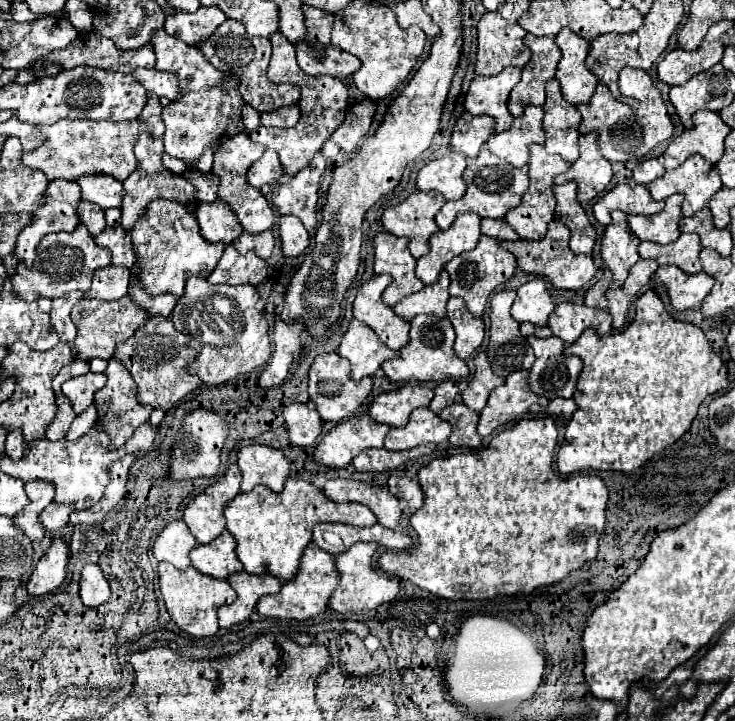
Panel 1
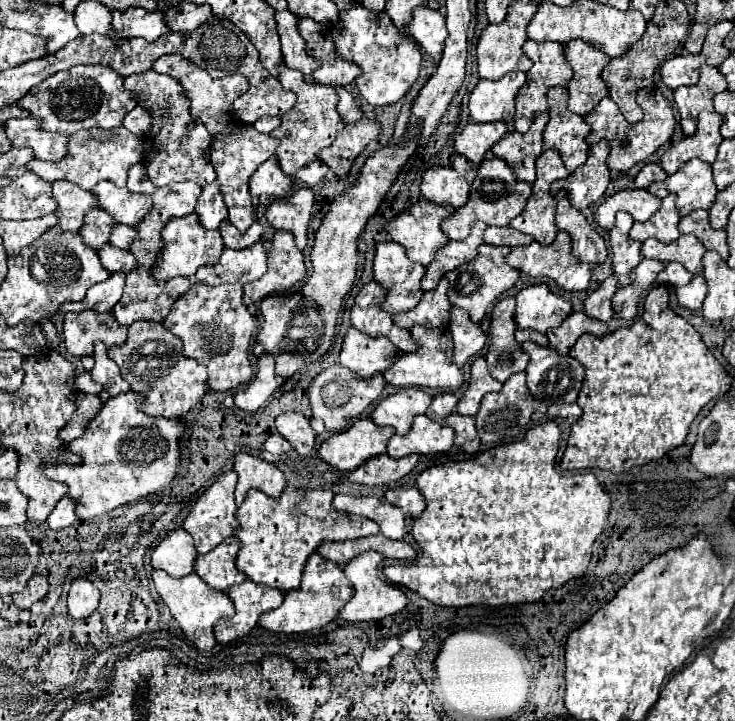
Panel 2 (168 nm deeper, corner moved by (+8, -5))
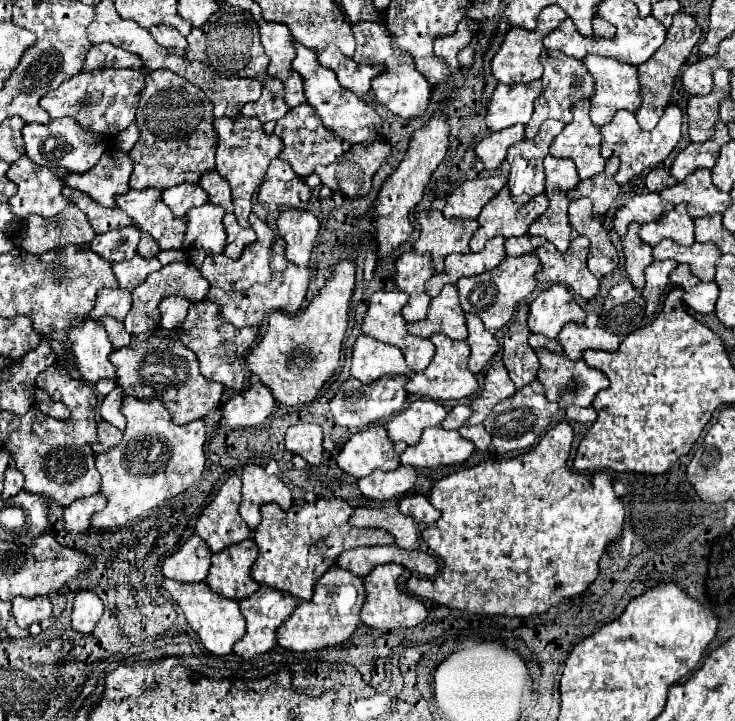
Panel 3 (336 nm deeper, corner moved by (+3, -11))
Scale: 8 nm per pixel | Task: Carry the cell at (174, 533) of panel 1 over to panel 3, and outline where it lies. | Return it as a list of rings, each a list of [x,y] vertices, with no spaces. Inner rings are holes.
[[[193,534],[173,556],[163,564],[163,576],[181,582],[203,582],[209,574],[211,552],[207,542]]]

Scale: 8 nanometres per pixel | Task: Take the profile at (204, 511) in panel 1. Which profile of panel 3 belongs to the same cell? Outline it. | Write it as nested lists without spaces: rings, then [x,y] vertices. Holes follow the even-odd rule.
[[[229,476],[215,500],[197,520],[197,534],[209,544],[211,552],[221,552],[227,544],[237,544],[251,536],[249,526],[239,516],[241,478]]]

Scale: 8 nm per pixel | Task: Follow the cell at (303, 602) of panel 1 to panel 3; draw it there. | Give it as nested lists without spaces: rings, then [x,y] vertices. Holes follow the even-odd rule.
[[[331,566],[315,584],[313,598],[309,602],[299,602],[291,618],[277,630],[279,646],[291,652],[313,652],[343,644],[361,624],[359,612],[363,608],[363,600],[365,600],[363,580],[351,576],[351,572],[339,566]]]

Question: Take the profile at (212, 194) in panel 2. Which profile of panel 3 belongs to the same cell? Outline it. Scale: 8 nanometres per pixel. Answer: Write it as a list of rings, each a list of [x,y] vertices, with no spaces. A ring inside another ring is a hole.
[[[215,170],[207,172],[207,176],[203,176],[203,180],[199,180],[199,186],[209,194],[211,204],[223,206],[227,212],[233,212],[231,188],[229,188],[227,180],[223,180],[223,176],[219,176],[219,172],[215,172]]]

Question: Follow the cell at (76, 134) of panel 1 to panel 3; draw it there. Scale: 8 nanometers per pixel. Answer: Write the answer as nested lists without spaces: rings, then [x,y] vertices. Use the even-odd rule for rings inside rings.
[[[113,144],[89,172],[65,176],[63,182],[65,186],[91,194],[91,198],[101,206],[115,208],[115,196],[129,192],[131,172],[133,162],[129,154]]]

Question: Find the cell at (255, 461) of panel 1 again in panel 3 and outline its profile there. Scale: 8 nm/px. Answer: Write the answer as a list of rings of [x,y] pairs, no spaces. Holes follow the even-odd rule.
[[[247,464],[243,468],[241,480],[243,480],[243,500],[239,506],[239,514],[251,530],[255,530],[261,522],[259,514],[261,504],[275,502],[283,510],[291,508],[293,504],[291,490],[277,476],[269,476],[261,466]]]

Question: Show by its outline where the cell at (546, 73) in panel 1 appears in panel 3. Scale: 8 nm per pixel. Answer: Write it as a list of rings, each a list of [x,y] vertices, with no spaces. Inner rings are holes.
[[[545,50],[543,56],[541,56],[541,62],[545,66],[545,72],[543,72],[543,78],[541,78],[543,80],[543,92],[535,100],[535,112],[533,112],[531,122],[525,126],[527,138],[533,138],[539,132],[541,122],[547,120],[547,118],[555,118],[555,120],[569,124],[573,120],[573,112],[571,112],[573,104],[579,102],[579,100],[591,98],[593,90],[595,90],[595,80],[591,76],[591,72],[581,64],[581,60],[575,60],[575,58],[571,58],[563,52]]]

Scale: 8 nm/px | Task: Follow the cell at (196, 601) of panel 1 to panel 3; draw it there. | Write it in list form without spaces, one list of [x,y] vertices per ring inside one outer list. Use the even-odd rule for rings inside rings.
[[[163,580],[163,588],[173,596],[173,600],[179,604],[183,610],[189,626],[199,634],[203,646],[215,654],[215,656],[227,656],[233,652],[233,644],[245,634],[245,618],[239,610],[239,602],[223,598],[215,594],[205,582],[197,584],[187,584],[187,582],[177,582],[177,580]],[[229,630],[229,632],[227,632]],[[235,630],[235,632],[233,632]]]

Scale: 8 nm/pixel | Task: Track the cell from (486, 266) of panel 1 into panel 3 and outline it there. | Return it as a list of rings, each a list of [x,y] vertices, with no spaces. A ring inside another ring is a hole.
[[[535,254],[517,256],[517,258],[509,256],[495,272],[485,272],[479,276],[469,276],[459,280],[457,288],[459,288],[463,310],[469,314],[477,314],[489,332],[501,330],[513,318],[515,306],[535,290],[535,284],[537,284],[535,274],[539,272],[539,268],[541,268],[541,262]]]

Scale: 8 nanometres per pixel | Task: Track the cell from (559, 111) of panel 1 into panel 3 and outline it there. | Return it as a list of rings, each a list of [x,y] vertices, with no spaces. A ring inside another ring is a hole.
[[[581,100],[573,106],[573,120],[565,130],[553,140],[551,156],[571,158],[577,164],[581,180],[601,174],[605,168],[605,158],[601,156],[601,132],[591,124],[589,100]]]

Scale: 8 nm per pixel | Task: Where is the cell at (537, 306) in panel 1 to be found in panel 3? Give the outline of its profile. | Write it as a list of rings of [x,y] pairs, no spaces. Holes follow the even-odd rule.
[[[551,286],[529,304],[529,328],[555,340],[567,322],[585,322],[585,312],[565,286]]]

